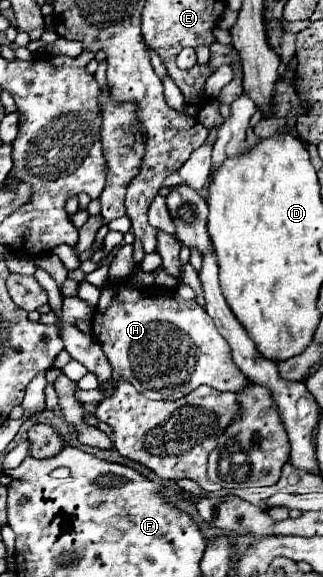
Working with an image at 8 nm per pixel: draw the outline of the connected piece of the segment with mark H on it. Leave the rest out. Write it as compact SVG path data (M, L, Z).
M121 284L105 286L99 304L95 306L91 328L95 340L99 340L109 364L113 366L113 380L119 382L121 378L133 384L149 400L177 400L189 394L189 390L195 390L199 384L207 384L221 392L241 392L249 384L231 360L229 344L217 332L209 314L195 300L183 300L175 290L155 286L151 290L149 286L133 290Z

